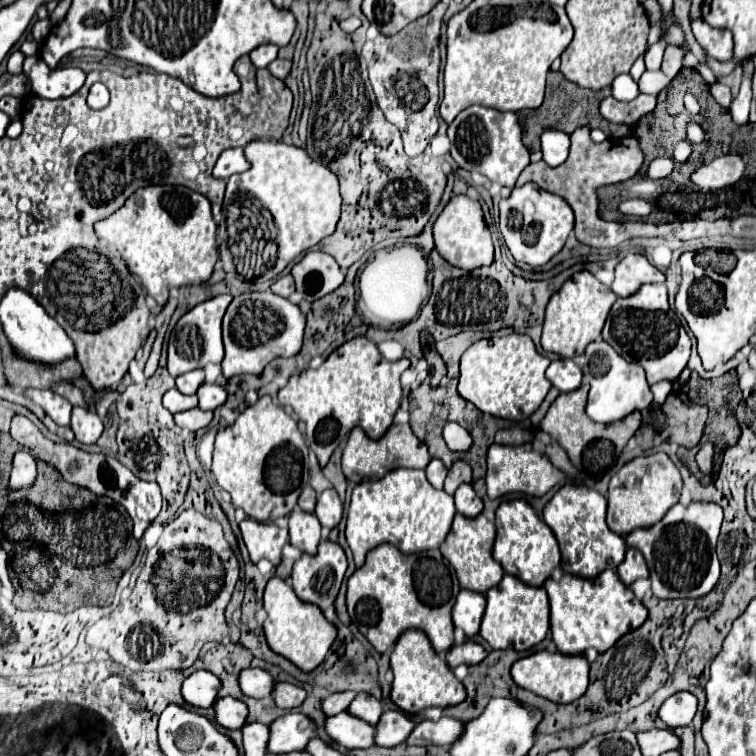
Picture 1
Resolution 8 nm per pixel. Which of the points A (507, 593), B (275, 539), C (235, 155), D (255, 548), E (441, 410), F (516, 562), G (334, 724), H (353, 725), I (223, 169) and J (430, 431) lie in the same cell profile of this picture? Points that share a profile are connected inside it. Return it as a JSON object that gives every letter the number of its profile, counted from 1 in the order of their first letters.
{"A":1,"B":2,"C":3,"D":2,"E":4,"F":5,"G":6,"H":6,"I":3,"J":4}

